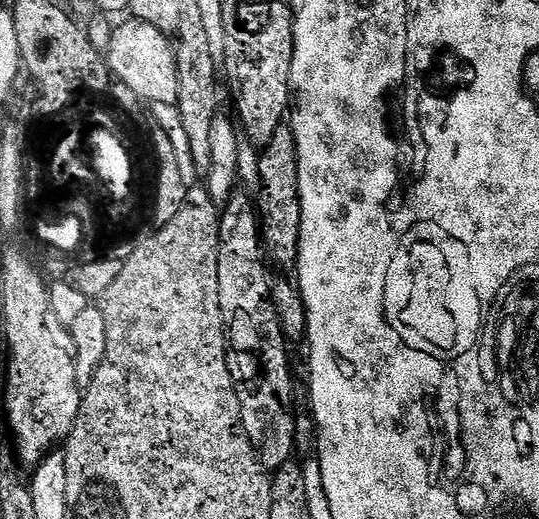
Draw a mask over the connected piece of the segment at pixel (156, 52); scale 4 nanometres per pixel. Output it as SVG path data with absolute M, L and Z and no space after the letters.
M126 18L126 23L121 23L113 31L113 36L109 39L109 53L107 51L107 62L110 70L113 71L114 78L127 85L128 89L138 95L139 99L146 104L159 102L160 104L174 105L179 97L179 69L175 61L173 47L163 37L155 25L147 25L147 21L142 19Z

